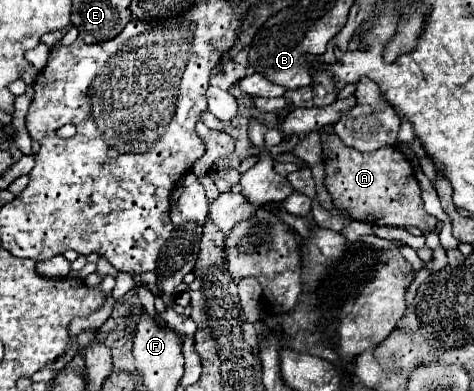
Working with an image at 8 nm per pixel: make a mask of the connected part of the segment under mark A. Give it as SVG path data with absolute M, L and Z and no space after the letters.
M321 134L325 158L325 186L333 196L333 204L349 210L353 220L377 226L417 226L421 232L431 232L437 218L427 214L421 202L421 190L413 174L413 166L401 148L385 146L375 152L359 152L345 146L337 134Z

